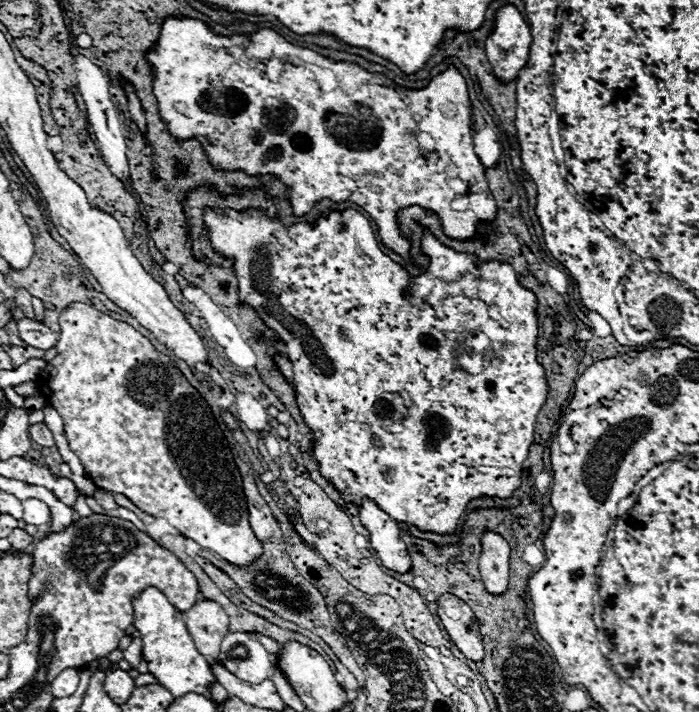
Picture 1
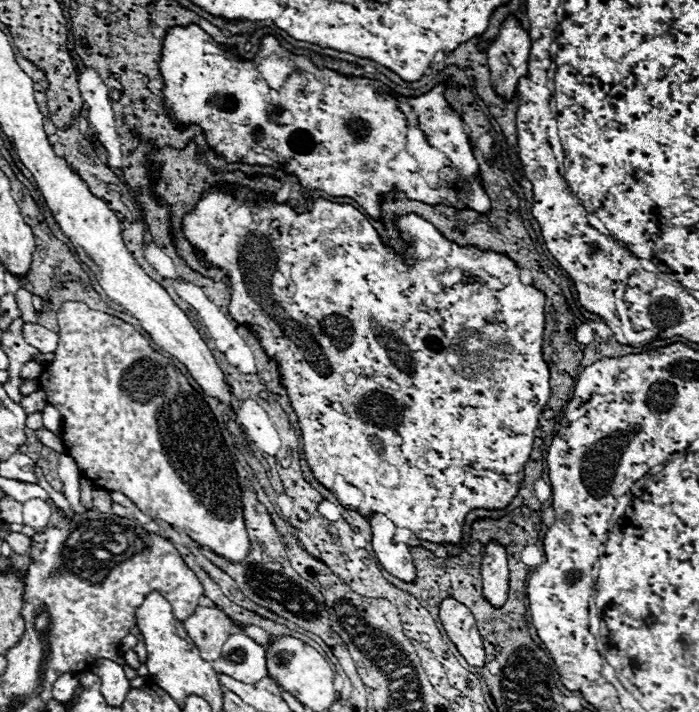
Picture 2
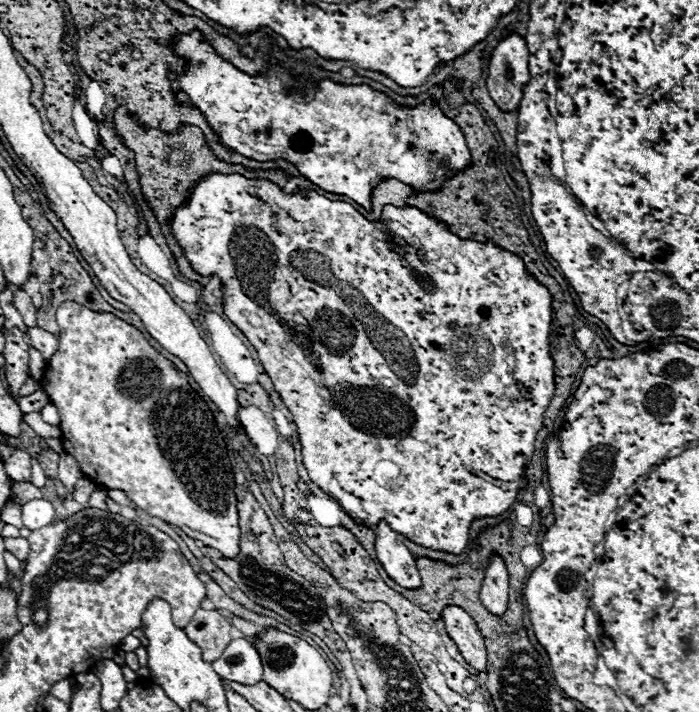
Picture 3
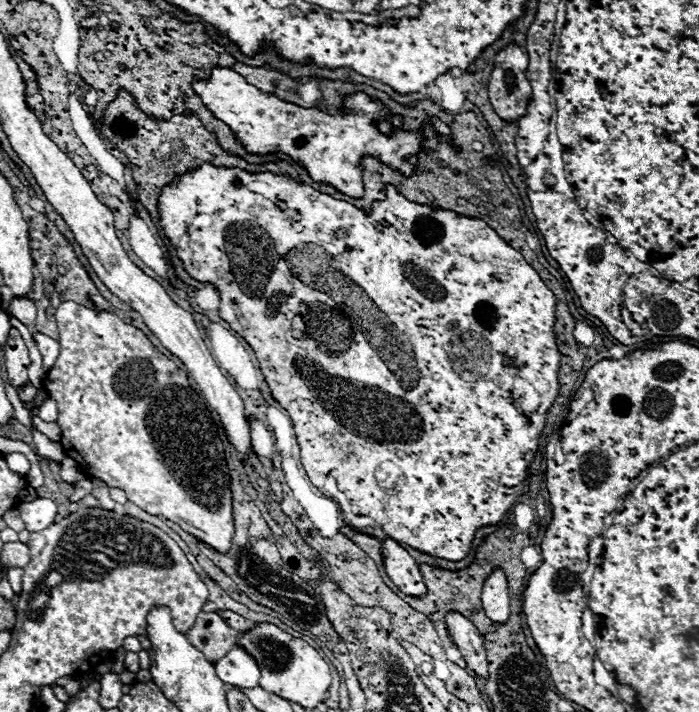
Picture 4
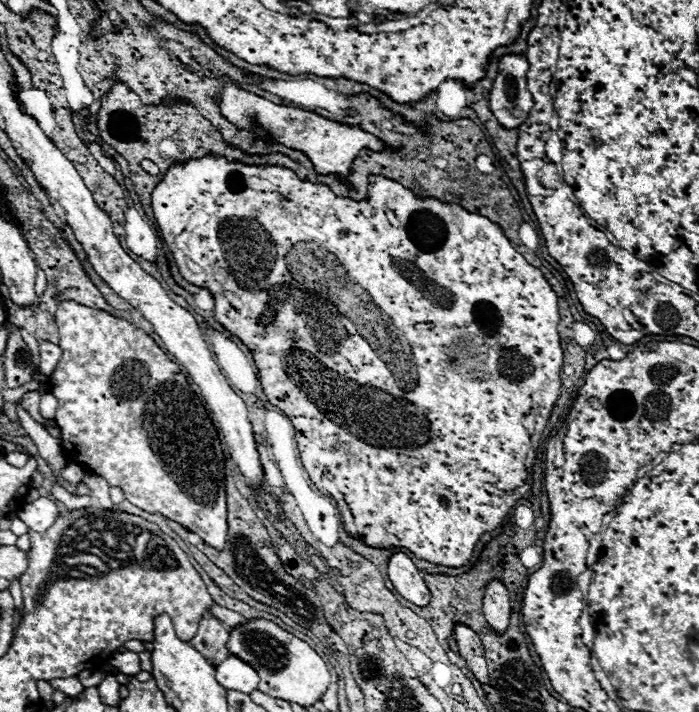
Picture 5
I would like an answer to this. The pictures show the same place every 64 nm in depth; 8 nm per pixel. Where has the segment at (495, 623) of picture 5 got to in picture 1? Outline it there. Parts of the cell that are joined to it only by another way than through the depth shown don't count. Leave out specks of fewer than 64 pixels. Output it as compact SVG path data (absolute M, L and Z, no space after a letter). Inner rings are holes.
M496 532L482 534L480 574L492 594L502 594L508 588L510 572L510 544Z

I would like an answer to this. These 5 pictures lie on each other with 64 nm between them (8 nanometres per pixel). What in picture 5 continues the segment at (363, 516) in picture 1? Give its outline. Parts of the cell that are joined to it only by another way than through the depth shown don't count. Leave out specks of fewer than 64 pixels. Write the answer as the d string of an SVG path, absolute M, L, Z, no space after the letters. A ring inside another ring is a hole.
M394 552L388 562L388 574L394 588L410 602L426 606L430 602L430 590L422 580L422 572L416 568L410 556L404 552Z

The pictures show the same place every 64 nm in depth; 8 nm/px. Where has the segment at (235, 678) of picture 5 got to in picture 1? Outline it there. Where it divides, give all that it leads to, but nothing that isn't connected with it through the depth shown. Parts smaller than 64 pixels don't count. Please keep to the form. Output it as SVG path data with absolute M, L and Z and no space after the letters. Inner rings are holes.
M230 632L224 636L218 660L240 680L260 684L272 676L272 660L264 646L250 632ZM236 646L246 648L246 658L236 656L232 650Z

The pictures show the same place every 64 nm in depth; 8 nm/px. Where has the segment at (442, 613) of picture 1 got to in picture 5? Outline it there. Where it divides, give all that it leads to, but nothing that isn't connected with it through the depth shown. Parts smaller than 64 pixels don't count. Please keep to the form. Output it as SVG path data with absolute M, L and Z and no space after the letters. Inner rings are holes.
M456 622L454 624L454 636L456 636L458 652L466 660L468 670L474 674L476 680L486 684L488 682L488 668L486 668L484 648L482 648L482 642L480 642L478 634L472 628Z

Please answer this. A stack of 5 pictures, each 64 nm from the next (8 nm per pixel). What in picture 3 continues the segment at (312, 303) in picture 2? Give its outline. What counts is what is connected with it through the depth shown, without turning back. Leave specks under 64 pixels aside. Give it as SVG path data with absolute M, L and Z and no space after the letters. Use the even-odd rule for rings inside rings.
M210 174L210 176L206 176L206 178L200 180L200 184L198 184L196 190L192 192L190 200L188 200L184 206L176 208L176 212L174 212L174 222L172 222L172 232L174 232L174 236L176 236L176 240L178 240L178 244L182 246L182 250L186 252L186 258L190 260L192 268L198 270L198 272L204 274L204 276L208 276L208 274L220 276L222 284L226 286L224 316L226 316L232 324L236 324L236 328L240 328L240 330L244 332L244 336L250 340L250 344L258 350L260 362L264 364L264 370L270 374L276 392L280 392L280 396L282 396L286 408L292 412L294 422L296 422L296 426L298 426L300 444L302 444L302 464L306 466L310 480L312 480L314 484L318 484L318 486L320 486L326 494L330 494L334 500L340 500L340 506L344 508L344 512L350 514L352 518L356 518L358 522L366 524L368 528L374 528L374 526L380 522L380 518L384 518L384 520L388 520L388 524L390 524L390 528L392 528L394 532L406 534L406 536L408 536L412 542L416 542L416 544L428 546L428 548L434 548L434 550L444 550L444 552L460 554L460 552L464 552L464 548L466 548L466 544L468 544L470 522L472 522L476 516L498 516L498 514L502 514L504 510L508 510L508 508L514 504L514 500L516 500L516 496L518 496L518 490L522 488L520 482L524 480L524 468L526 468L526 464L530 462L530 458L532 458L532 454L534 454L536 432L542 428L544 412L546 412L546 408L548 408L548 404L550 404L550 398L554 396L554 362L552 362L552 356L550 356L550 340L548 340L548 330L550 330L550 322L552 322L552 312L550 312L552 296L550 296L550 292L548 292L544 286L540 286L540 284L534 280L534 276L528 276L528 272L526 272L526 268L524 268L524 262L522 262L516 254L512 254L512 252L508 252L508 250L504 250L504 248L498 248L498 246L494 246L492 242L482 244L482 242L476 242L476 240L460 240L458 236L450 234L450 232L446 230L444 224L432 220L430 216L426 216L426 214L420 212L418 208L408 208L408 218L412 218L412 224L416 224L416 230L410 228L412 236L418 240L418 248L414 248L414 246L408 244L408 240L404 240L404 238L402 238L400 234L396 234L394 230L384 230L382 226L376 226L374 222L366 220L366 218L364 218L354 206L350 206L348 202L328 200L328 198L316 194L316 192L308 192L306 196L308 196L308 198L304 198L302 194L282 194L282 190L280 190L276 184L270 184L270 182L266 182L266 180L246 180L244 176L238 176L238 174L230 174L230 176L226 176L226 174ZM452 268L456 268L454 274L450 274ZM488 274L498 276L504 284L502 284L502 286L494 284L492 280L486 278ZM496 348L508 348L508 352L506 352L506 350L496 350ZM384 354L388 354L388 360L384 358ZM486 476L492 476L494 480L500 480L500 482L504 482L504 484L506 484L506 482L508 482L508 484L514 482L516 488L510 488L508 484L502 486L500 482L486 482Z

